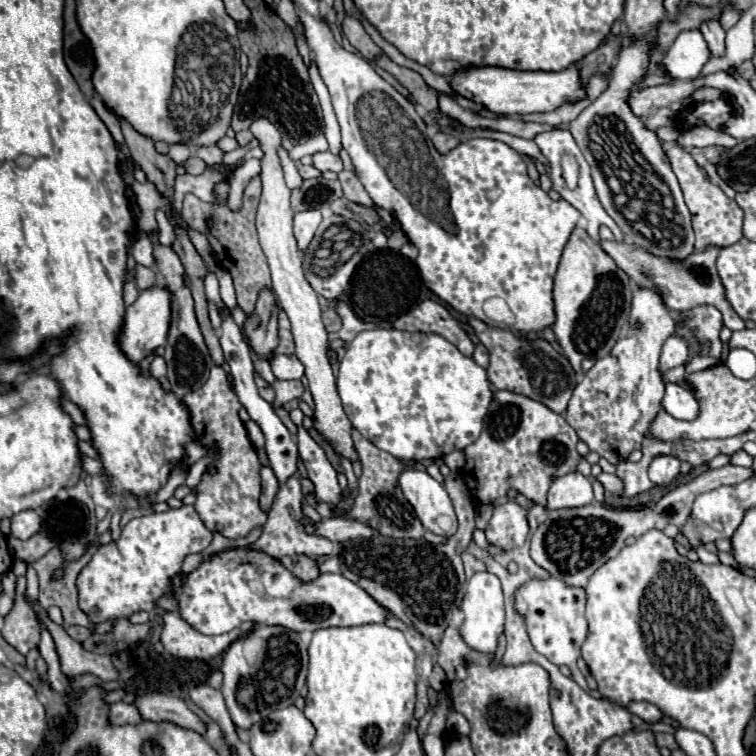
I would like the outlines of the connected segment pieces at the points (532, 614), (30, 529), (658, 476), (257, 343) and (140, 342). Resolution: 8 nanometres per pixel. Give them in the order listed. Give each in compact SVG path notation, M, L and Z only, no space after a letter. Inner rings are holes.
M556 577L548 579L530 579L520 585L514 593L514 609L524 617L530 641L538 653L550 659L554 665L566 665L572 671L572 679L584 687L590 695L602 697L598 691L590 691L586 687L584 675L580 673L576 661L580 657L580 647L588 637L588 619L586 619L586 601L588 595L584 589L572 589L572 585L564 585L564 581Z
M30 509L16 513L10 521L12 521L10 535L16 539L28 539L40 529L40 517L36 515L36 511L30 511Z
M656 457L652 463L650 463L650 481L654 485L668 485L676 479L676 475L680 473L680 461L676 457Z
M262 291L256 303L256 311L246 319L244 333L250 345L264 359L278 345L278 303L274 293Z
M158 283L140 291L140 297L136 299L136 303L126 307L124 329L122 329L122 335L120 335L122 351L134 363L142 361L150 351L164 345L164 341L168 337L170 321L172 321L172 293L168 293L168 289L164 289L164 285L158 285Z

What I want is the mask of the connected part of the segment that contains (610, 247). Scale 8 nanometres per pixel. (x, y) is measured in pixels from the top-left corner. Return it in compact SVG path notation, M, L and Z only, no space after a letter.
M602 241L602 249L638 285L644 285L644 287L650 287L650 289L658 291L662 295L664 303L670 309L692 309L694 305L714 305L714 307L718 307L722 311L724 323L726 323L728 329L732 329L732 331L744 329L744 321L732 311L730 303L726 301L722 281L720 281L720 277L716 273L716 257L720 253L718 247L708 247L708 249L704 249L704 253L694 253L688 259L684 259L684 263L682 261L670 261L670 259L654 257L648 251L640 249L638 245L630 245L630 243Z

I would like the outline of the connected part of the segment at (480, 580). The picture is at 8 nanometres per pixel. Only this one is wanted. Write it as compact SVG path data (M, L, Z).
M478 571L472 575L472 579L466 585L466 595L462 601L462 611L464 611L464 623L460 627L460 635L464 641L482 653L494 653L498 635L504 631L504 597L500 589L500 581L496 575L488 571Z

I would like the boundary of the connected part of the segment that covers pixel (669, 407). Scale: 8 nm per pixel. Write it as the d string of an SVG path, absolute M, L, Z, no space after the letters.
M666 385L666 393L662 399L662 407L674 417L674 419L694 419L698 415L698 403L696 399L680 385Z

